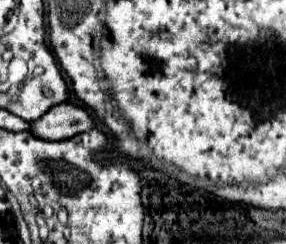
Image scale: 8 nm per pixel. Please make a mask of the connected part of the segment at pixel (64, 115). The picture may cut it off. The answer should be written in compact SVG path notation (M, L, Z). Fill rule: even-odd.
M60 103L40 117L40 121L32 121L32 133L40 139L60 141L90 131L94 125L94 117L84 107Z

